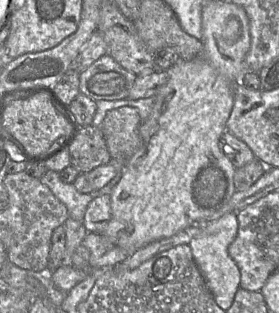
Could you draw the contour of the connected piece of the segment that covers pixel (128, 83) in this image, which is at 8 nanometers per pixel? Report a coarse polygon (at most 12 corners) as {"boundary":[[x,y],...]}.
{"boundary":[[105,54],[80,73],[94,101],[126,99],[136,77]]}

